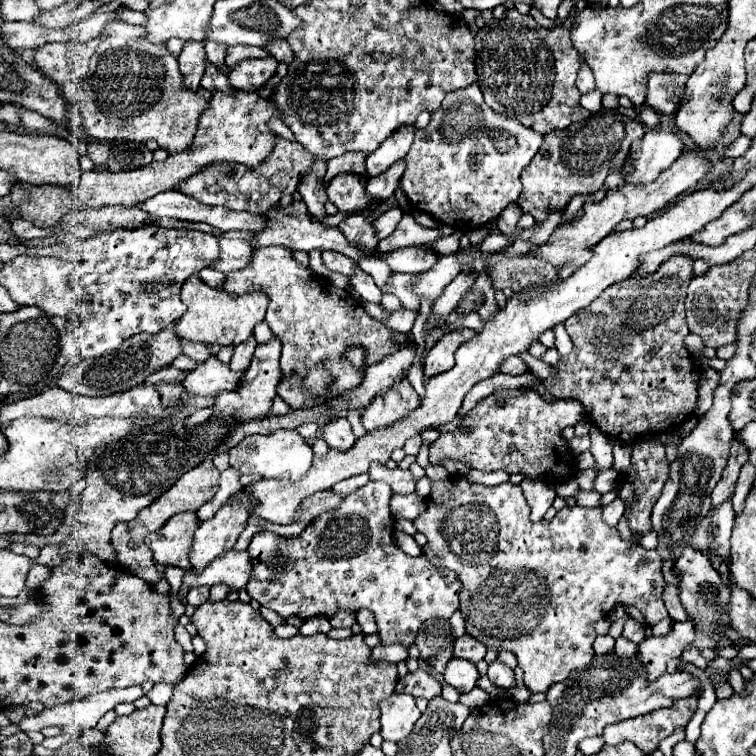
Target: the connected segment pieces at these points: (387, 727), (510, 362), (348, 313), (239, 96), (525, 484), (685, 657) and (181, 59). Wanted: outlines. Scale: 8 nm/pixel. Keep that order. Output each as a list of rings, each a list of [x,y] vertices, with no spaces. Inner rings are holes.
[[[392,694],[380,704],[380,708],[382,708],[380,734],[384,740],[390,742],[404,740],[412,732],[416,720],[420,718],[420,710],[414,704],[414,698],[408,694]]]
[[[510,356],[508,360],[504,360],[500,372],[504,372],[504,374],[512,374],[512,376],[526,374],[526,372],[528,372],[528,364],[526,364],[520,356]]]
[[[272,246],[272,248],[256,248],[254,250],[254,258],[252,264],[246,270],[240,272],[232,272],[226,276],[224,282],[224,290],[228,294],[252,294],[252,292],[264,292],[270,298],[270,306],[266,312],[266,324],[270,326],[272,334],[282,342],[282,356],[280,356],[280,366],[282,366],[282,382],[278,386],[278,396],[288,402],[290,408],[310,408],[314,404],[318,404],[310,392],[304,388],[304,378],[308,376],[308,372],[316,366],[316,364],[324,364],[324,368],[328,368],[328,372],[332,374],[332,384],[326,390],[326,396],[322,396],[320,400],[324,402],[326,398],[338,396],[348,388],[356,388],[362,382],[362,370],[352,368],[352,364],[348,364],[344,352],[356,344],[360,344],[362,348],[368,348],[368,366],[384,360],[386,356],[394,354],[398,348],[396,344],[404,344],[404,334],[388,328],[384,322],[378,322],[374,318],[370,318],[362,304],[358,300],[354,300],[346,290],[336,288],[328,278],[322,278],[318,274],[314,274],[310,268],[298,264],[292,256],[292,252],[288,252],[288,248],[280,248],[280,246]]]
[[[214,90],[210,98],[210,108],[200,116],[194,142],[188,150],[176,156],[168,156],[164,162],[154,160],[152,164],[138,170],[130,170],[130,172],[116,172],[116,174],[84,172],[80,186],[74,190],[74,196],[70,188],[62,188],[62,186],[32,188],[30,202],[26,202],[24,208],[18,208],[16,214],[18,218],[32,222],[34,226],[48,228],[48,226],[56,226],[62,220],[62,216],[72,208],[102,208],[102,206],[116,206],[116,204],[124,208],[134,208],[140,202],[160,192],[176,190],[182,180],[204,170],[208,164],[238,162],[238,164],[244,164],[246,168],[256,168],[268,156],[272,156],[272,148],[278,138],[268,128],[270,118],[282,118],[280,110],[276,108],[276,104],[260,98],[256,92],[236,90],[234,96],[228,96]]]
[[[524,478],[520,488],[528,500],[530,510],[532,510],[532,514],[530,514],[532,522],[540,522],[556,498],[554,486],[550,482],[544,482],[544,480]]]
[[[686,648],[686,650],[682,652],[680,660],[682,660],[682,662],[690,662],[690,664],[694,664],[696,668],[702,668],[702,670],[708,666],[708,662],[700,656],[698,648]]]
[[[194,40],[184,42],[184,48],[178,56],[178,64],[180,64],[180,72],[184,74],[184,84],[190,90],[198,90],[200,80],[206,70],[204,42],[194,42]]]

